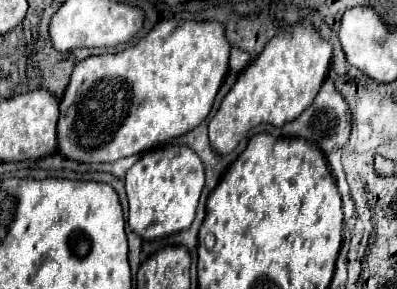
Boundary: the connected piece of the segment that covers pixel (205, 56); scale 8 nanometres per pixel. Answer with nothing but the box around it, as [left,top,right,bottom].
[57,21,231,163]

